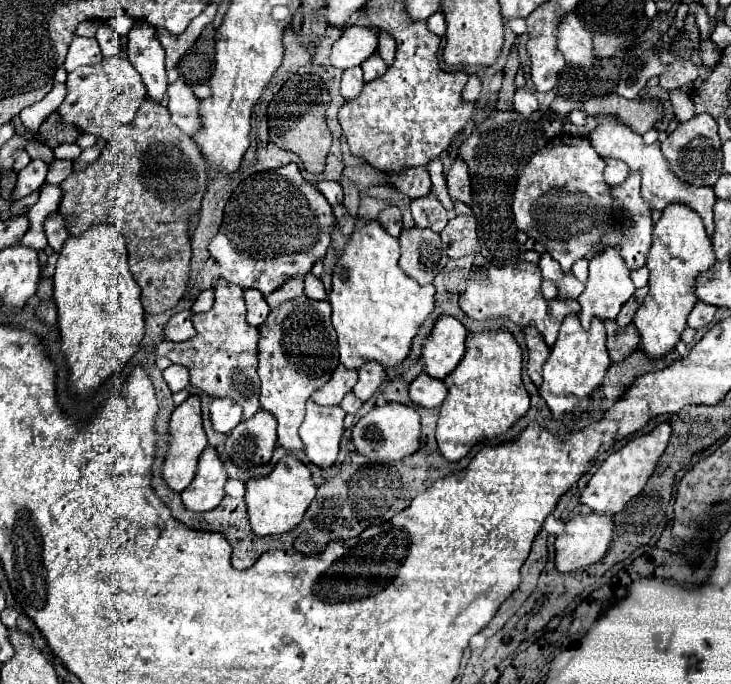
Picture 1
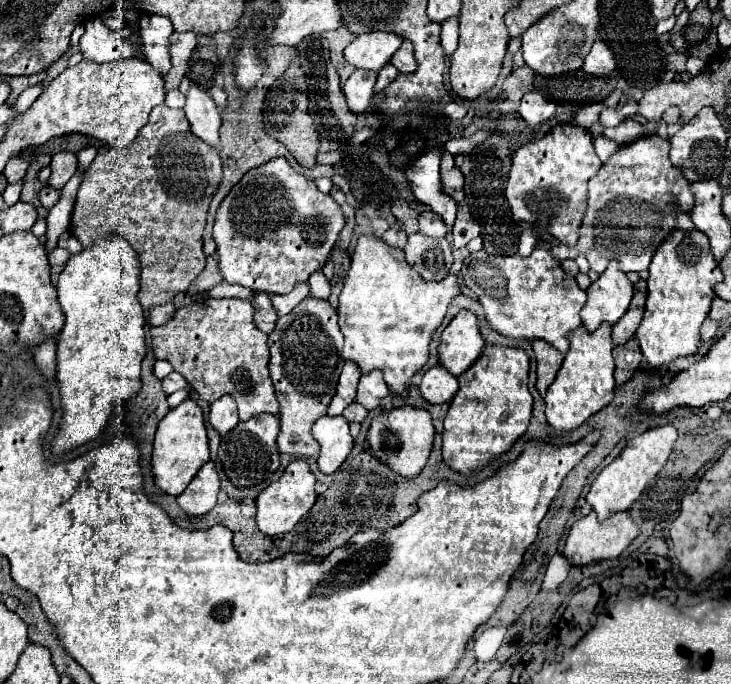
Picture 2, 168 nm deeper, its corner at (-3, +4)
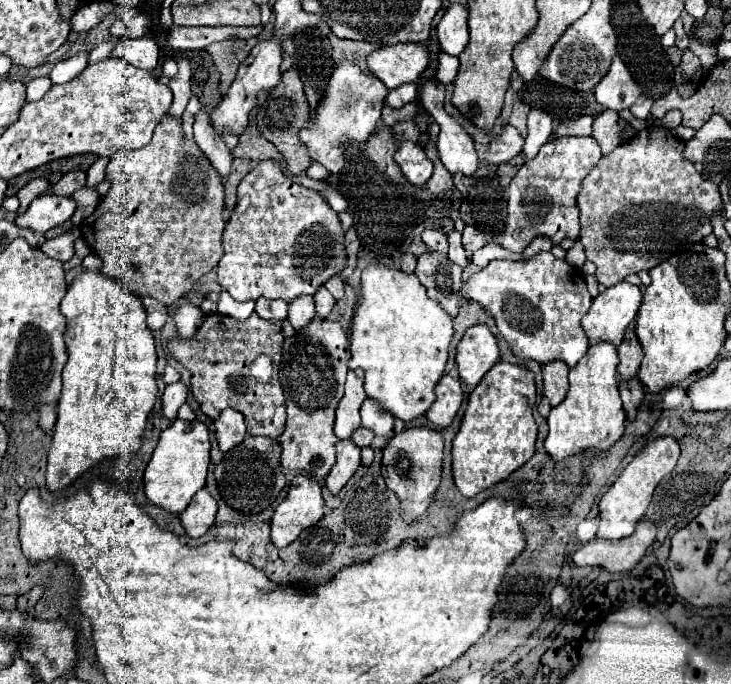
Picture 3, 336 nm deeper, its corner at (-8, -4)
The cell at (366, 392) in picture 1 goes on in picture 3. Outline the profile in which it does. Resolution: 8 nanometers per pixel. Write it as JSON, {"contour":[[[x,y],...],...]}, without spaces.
{"contour":[[[367,398],[361,406],[361,426],[373,430],[381,440],[389,440],[393,436],[393,416],[385,414],[381,406],[377,408],[371,398]]]}

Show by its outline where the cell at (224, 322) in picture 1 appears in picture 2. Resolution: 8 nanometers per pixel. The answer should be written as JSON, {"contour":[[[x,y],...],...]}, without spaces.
{"contour":[[[240,298],[200,300],[182,306],[172,322],[150,330],[154,356],[156,360],[168,360],[202,400],[214,402],[230,394],[238,404],[240,420],[264,412],[278,414],[274,386],[268,376],[268,336],[254,326],[252,316],[252,302]]]}

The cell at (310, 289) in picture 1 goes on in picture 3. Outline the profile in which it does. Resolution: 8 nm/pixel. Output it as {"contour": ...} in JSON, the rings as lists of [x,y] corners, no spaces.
{"contour":[[[321,286],[321,290],[317,290],[317,294],[313,298],[315,298],[315,306],[317,306],[317,316],[327,318],[329,312],[333,310],[335,298],[329,294],[329,290],[325,286]]]}

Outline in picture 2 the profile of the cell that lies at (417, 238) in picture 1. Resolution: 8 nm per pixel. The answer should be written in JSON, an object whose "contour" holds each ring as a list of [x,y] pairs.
{"contour":[[[422,232],[408,236],[404,248],[406,262],[424,278],[424,280],[442,280],[450,272],[448,262],[452,258],[452,248],[446,238],[432,238]]]}

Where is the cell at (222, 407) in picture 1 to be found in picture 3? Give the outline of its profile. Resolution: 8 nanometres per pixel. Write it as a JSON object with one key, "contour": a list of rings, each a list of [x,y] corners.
{"contour":[[[225,408],[225,412],[221,412],[221,416],[215,420],[215,436],[221,452],[227,452],[233,446],[241,444],[247,436],[243,414],[235,408]]]}

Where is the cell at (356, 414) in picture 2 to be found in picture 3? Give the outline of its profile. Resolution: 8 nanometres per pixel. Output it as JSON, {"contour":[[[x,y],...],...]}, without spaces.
{"contour":[[[359,428],[355,434],[353,434],[353,442],[359,446],[359,448],[367,448],[367,446],[373,446],[373,440],[375,438],[375,434],[371,432],[371,430],[365,430],[365,428]]]}

